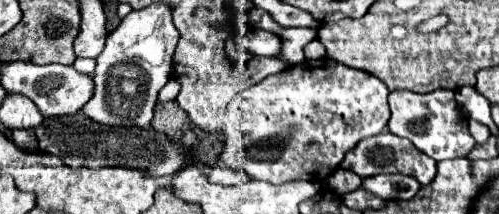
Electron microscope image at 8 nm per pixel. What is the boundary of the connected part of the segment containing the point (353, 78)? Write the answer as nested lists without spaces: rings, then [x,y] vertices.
[[[321,58],[321,60],[305,60],[305,62],[301,62],[301,64],[295,64],[295,66],[291,66],[291,68],[287,68],[287,72],[281,72],[281,74],[273,74],[273,76],[269,76],[269,78],[265,78],[265,80],[261,80],[261,82],[257,82],[255,86],[251,86],[251,88],[247,88],[247,90],[243,90],[243,92],[239,92],[233,100],[231,100],[231,104],[229,104],[229,112],[233,112],[233,118],[237,120],[235,124],[237,124],[237,138],[229,138],[227,142],[225,142],[225,146],[223,146],[223,152],[221,152],[221,156],[219,156],[219,160],[225,164],[225,166],[229,166],[229,168],[235,168],[235,170],[243,170],[243,172],[247,172],[251,178],[257,178],[257,180],[261,180],[261,174],[274,174],[274,178],[276,175],[280,177],[281,183],[271,183],[274,185],[282,184],[282,182],[289,182],[294,180],[307,180],[307,181],[324,181],[321,180],[321,176],[325,174],[325,176],[329,176],[331,172],[335,172],[337,170],[337,166],[339,166],[339,162],[343,160],[343,156],[357,144],[357,142],[361,142],[363,138],[369,138],[369,136],[375,136],[375,134],[381,134],[381,132],[385,132],[387,128],[385,128],[385,124],[389,122],[389,104],[387,104],[387,96],[389,96],[389,90],[387,90],[387,86],[379,80],[379,78],[375,78],[373,74],[367,74],[367,72],[363,72],[363,70],[355,70],[355,68],[349,68],[349,66],[345,66],[345,64],[339,64],[339,62],[335,62],[335,60],[329,60],[329,58]]]

